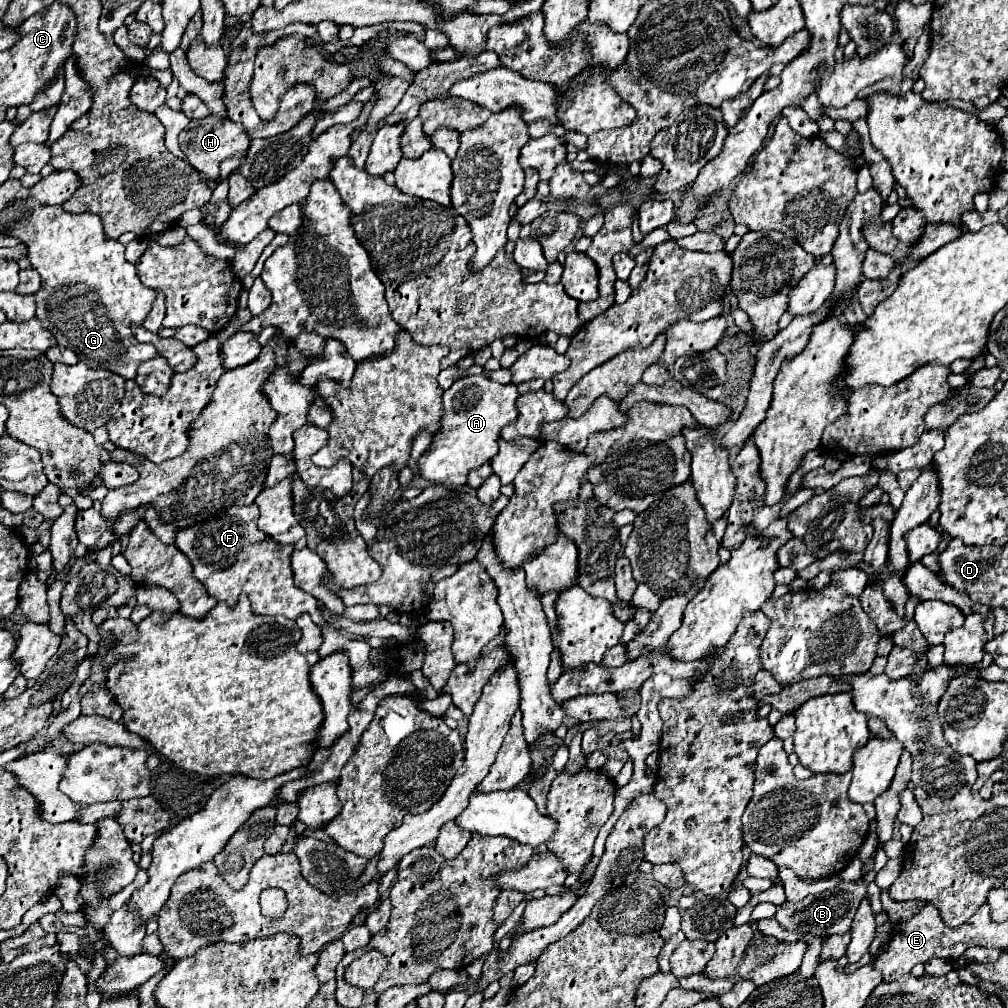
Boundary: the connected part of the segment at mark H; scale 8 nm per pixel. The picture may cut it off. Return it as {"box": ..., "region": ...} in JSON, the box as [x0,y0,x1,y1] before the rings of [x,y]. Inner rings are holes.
{"box":[179,116,249,180],"region":[[[207,116],[203,120],[191,120],[187,128],[179,134],[179,146],[183,154],[187,156],[187,162],[199,170],[205,172],[211,180],[219,180],[219,166],[227,158],[239,158],[245,156],[249,148],[249,136],[245,128],[231,120],[221,120],[217,116]]]}

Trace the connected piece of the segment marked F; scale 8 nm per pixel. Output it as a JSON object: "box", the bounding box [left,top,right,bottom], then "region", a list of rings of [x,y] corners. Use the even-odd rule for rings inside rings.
{"box":[175,504,325,624],"region":[[[257,504],[231,506],[213,520],[177,530],[175,546],[189,558],[195,578],[217,602],[233,606],[239,594],[245,592],[255,614],[283,614],[295,620],[299,614],[307,612],[315,624],[323,624],[325,620],[319,614],[317,600],[293,584],[293,546],[277,544],[271,536],[265,536],[265,532],[257,528],[257,516]]]}

